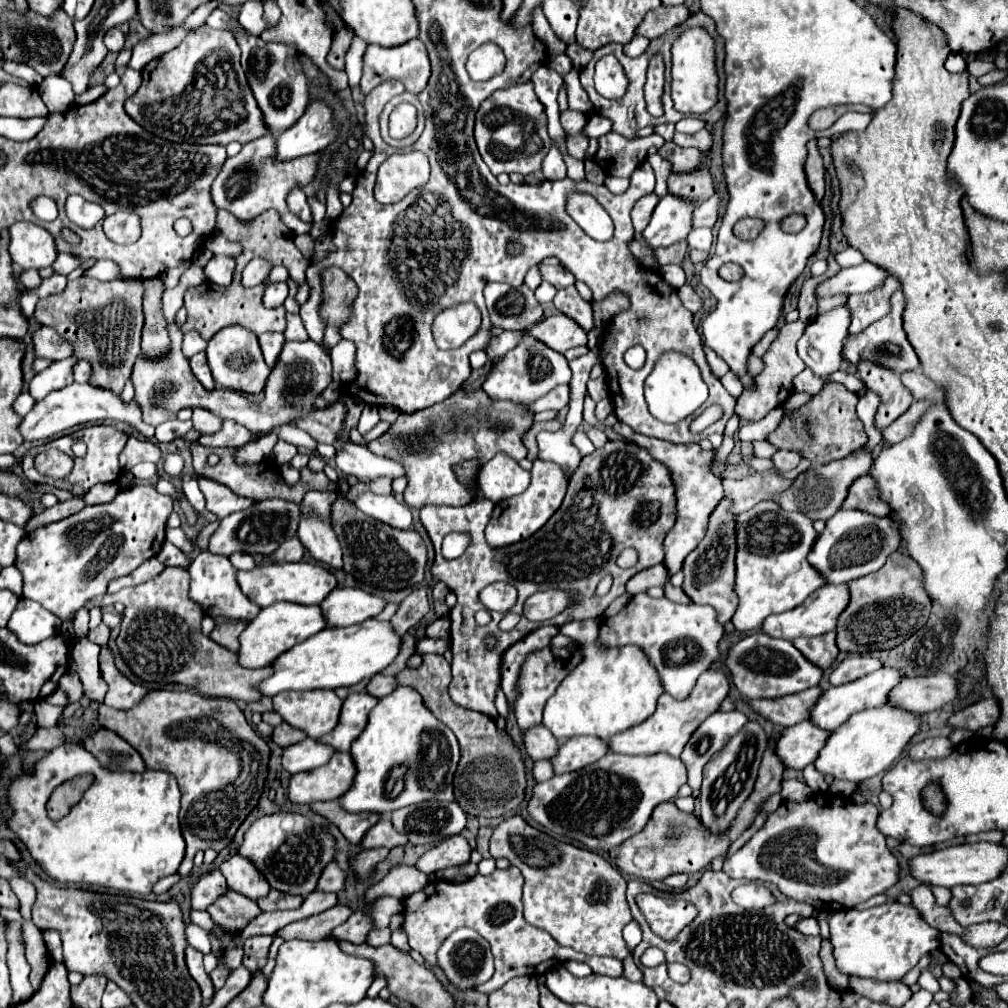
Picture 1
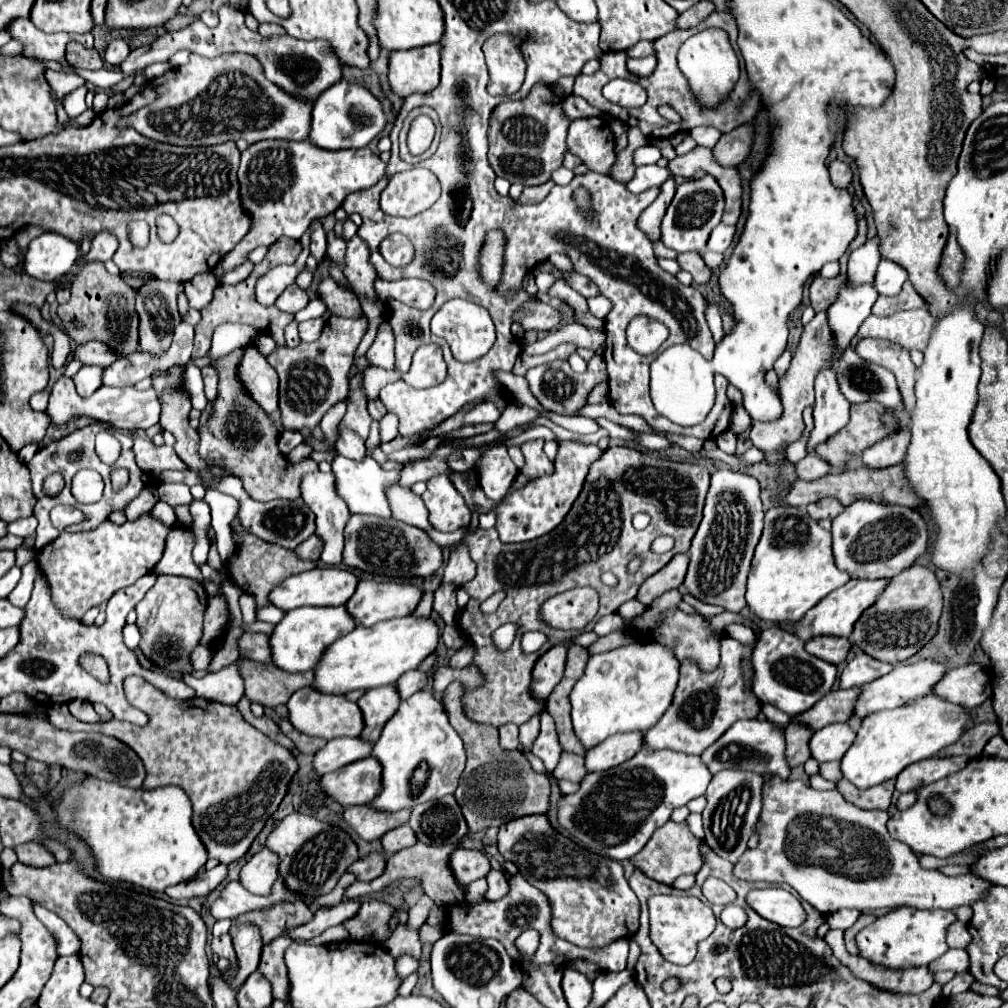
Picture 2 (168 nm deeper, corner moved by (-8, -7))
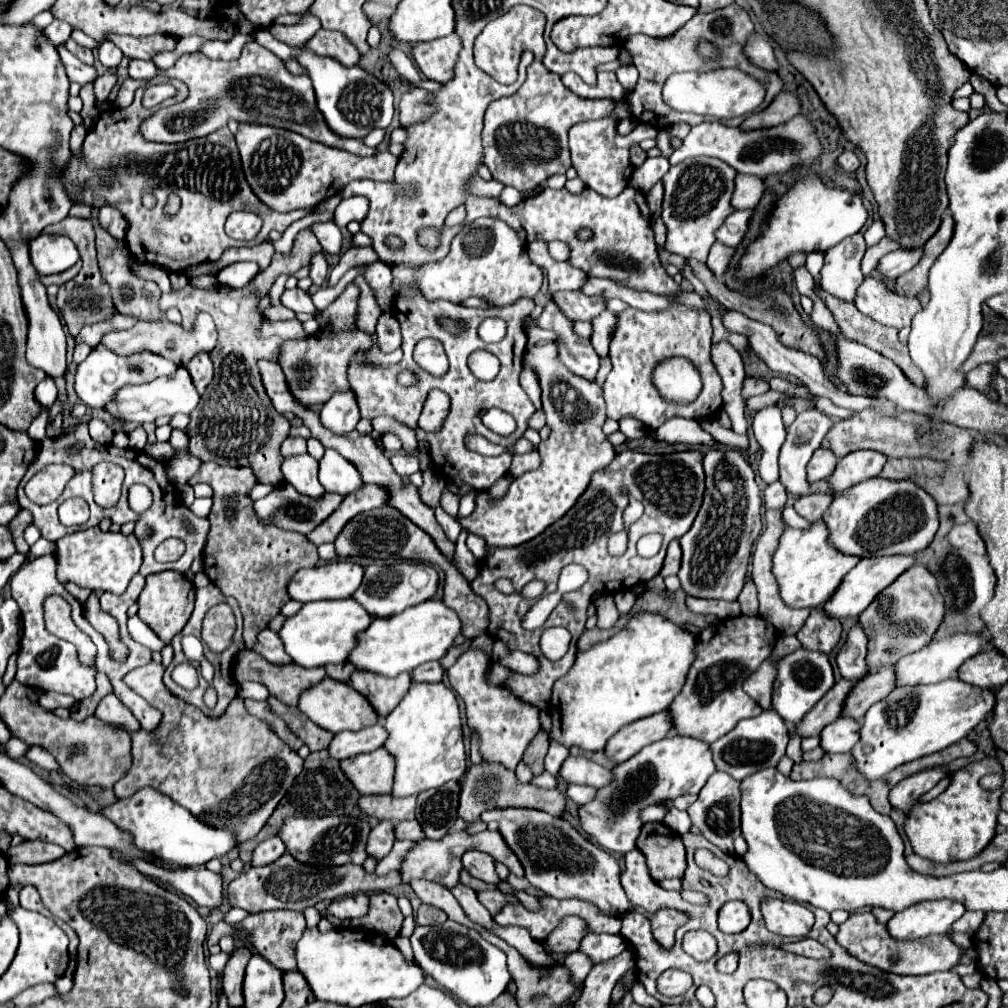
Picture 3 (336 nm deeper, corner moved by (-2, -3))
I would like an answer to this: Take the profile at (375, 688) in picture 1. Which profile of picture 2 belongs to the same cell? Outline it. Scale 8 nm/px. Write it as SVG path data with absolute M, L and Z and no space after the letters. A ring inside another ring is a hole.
M412 670L412 672L406 672L404 676L400 676L400 680L396 680L396 690L400 694L400 700L406 700L414 692L422 690L426 684L428 684L426 674L418 672L418 670Z

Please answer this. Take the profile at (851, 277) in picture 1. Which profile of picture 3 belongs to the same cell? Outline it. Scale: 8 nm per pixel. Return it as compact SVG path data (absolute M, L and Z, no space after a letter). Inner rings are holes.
M924 246L920 248L900 248L896 252L890 252L886 254L882 260L880 260L880 266L878 266L878 272L886 278L886 280L894 280L898 278L900 274L908 272L910 268L914 268L920 258L924 254Z

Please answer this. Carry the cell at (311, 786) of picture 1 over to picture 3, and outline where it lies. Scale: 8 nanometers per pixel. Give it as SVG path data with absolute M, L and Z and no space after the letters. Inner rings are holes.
M386 748L346 758L342 760L342 770L346 776L350 776L354 788L358 788L360 794L374 794L372 790L390 794L394 786L394 756L386 752Z

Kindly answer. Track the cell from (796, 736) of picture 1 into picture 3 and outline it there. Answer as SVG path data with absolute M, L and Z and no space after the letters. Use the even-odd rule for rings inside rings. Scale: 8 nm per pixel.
M840 716L834 724L828 724L822 734L820 746L826 752L850 752L860 740L860 722L850 716Z

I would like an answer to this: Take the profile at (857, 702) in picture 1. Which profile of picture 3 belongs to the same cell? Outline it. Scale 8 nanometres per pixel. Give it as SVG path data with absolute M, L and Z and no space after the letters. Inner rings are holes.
M974 632L952 634L938 642L930 642L922 650L904 656L896 664L896 686L898 684L930 684L930 682L942 682L946 678L958 678L958 668L966 660L974 658L984 646L988 646L988 638L984 638L982 634L974 634Z

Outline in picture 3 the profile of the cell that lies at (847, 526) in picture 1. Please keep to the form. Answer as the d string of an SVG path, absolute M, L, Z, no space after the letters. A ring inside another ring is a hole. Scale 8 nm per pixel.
M868 478L834 498L824 522L830 530L830 544L852 556L890 556L918 554L938 530L938 510L934 498L910 480Z

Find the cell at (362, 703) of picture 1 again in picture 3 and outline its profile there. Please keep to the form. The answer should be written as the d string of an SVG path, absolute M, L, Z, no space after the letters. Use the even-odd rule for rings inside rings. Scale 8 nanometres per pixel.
M356 668L352 672L350 684L358 692L364 692L364 696L370 700L370 704L374 704L374 710L384 718L404 698L404 694L408 692L408 688L412 684L412 676L408 672L404 672L400 676L388 678L388 676L376 674L376 672Z

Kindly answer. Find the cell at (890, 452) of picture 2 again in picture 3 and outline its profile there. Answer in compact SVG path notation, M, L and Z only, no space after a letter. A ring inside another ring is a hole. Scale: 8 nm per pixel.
M858 450L850 456L844 456L838 460L836 472L828 476L828 486L832 488L832 498L840 496L844 490L850 486L870 478L878 476L886 464L886 456L880 452L870 452L870 450Z

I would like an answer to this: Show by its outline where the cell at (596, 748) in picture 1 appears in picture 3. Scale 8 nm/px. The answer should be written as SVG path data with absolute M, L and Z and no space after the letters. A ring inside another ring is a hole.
M662 710L658 714L646 716L638 722L626 724L622 730L618 730L606 746L606 754L614 764L626 762L636 752L640 752L644 746L658 742L666 738L672 732L674 724L670 718L670 710Z

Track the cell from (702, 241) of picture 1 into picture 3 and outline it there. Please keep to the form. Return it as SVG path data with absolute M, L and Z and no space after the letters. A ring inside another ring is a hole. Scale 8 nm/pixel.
M738 210L738 212L730 214L726 218L726 224L718 230L716 240L726 244L726 246L736 248L742 242L742 238L746 236L746 232L748 232L750 218L752 218L752 210Z

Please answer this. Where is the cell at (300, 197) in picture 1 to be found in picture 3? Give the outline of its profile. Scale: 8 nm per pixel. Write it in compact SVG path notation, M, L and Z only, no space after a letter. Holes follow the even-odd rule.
M324 254L314 256L314 260L310 262L310 278L314 286L322 286L326 282L326 274L328 274L328 264L326 264Z

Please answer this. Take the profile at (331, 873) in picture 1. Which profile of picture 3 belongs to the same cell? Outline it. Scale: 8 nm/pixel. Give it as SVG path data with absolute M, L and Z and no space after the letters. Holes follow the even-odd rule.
M382 820L372 832L368 840L368 856L374 856L376 860L382 860L394 844L394 822Z

